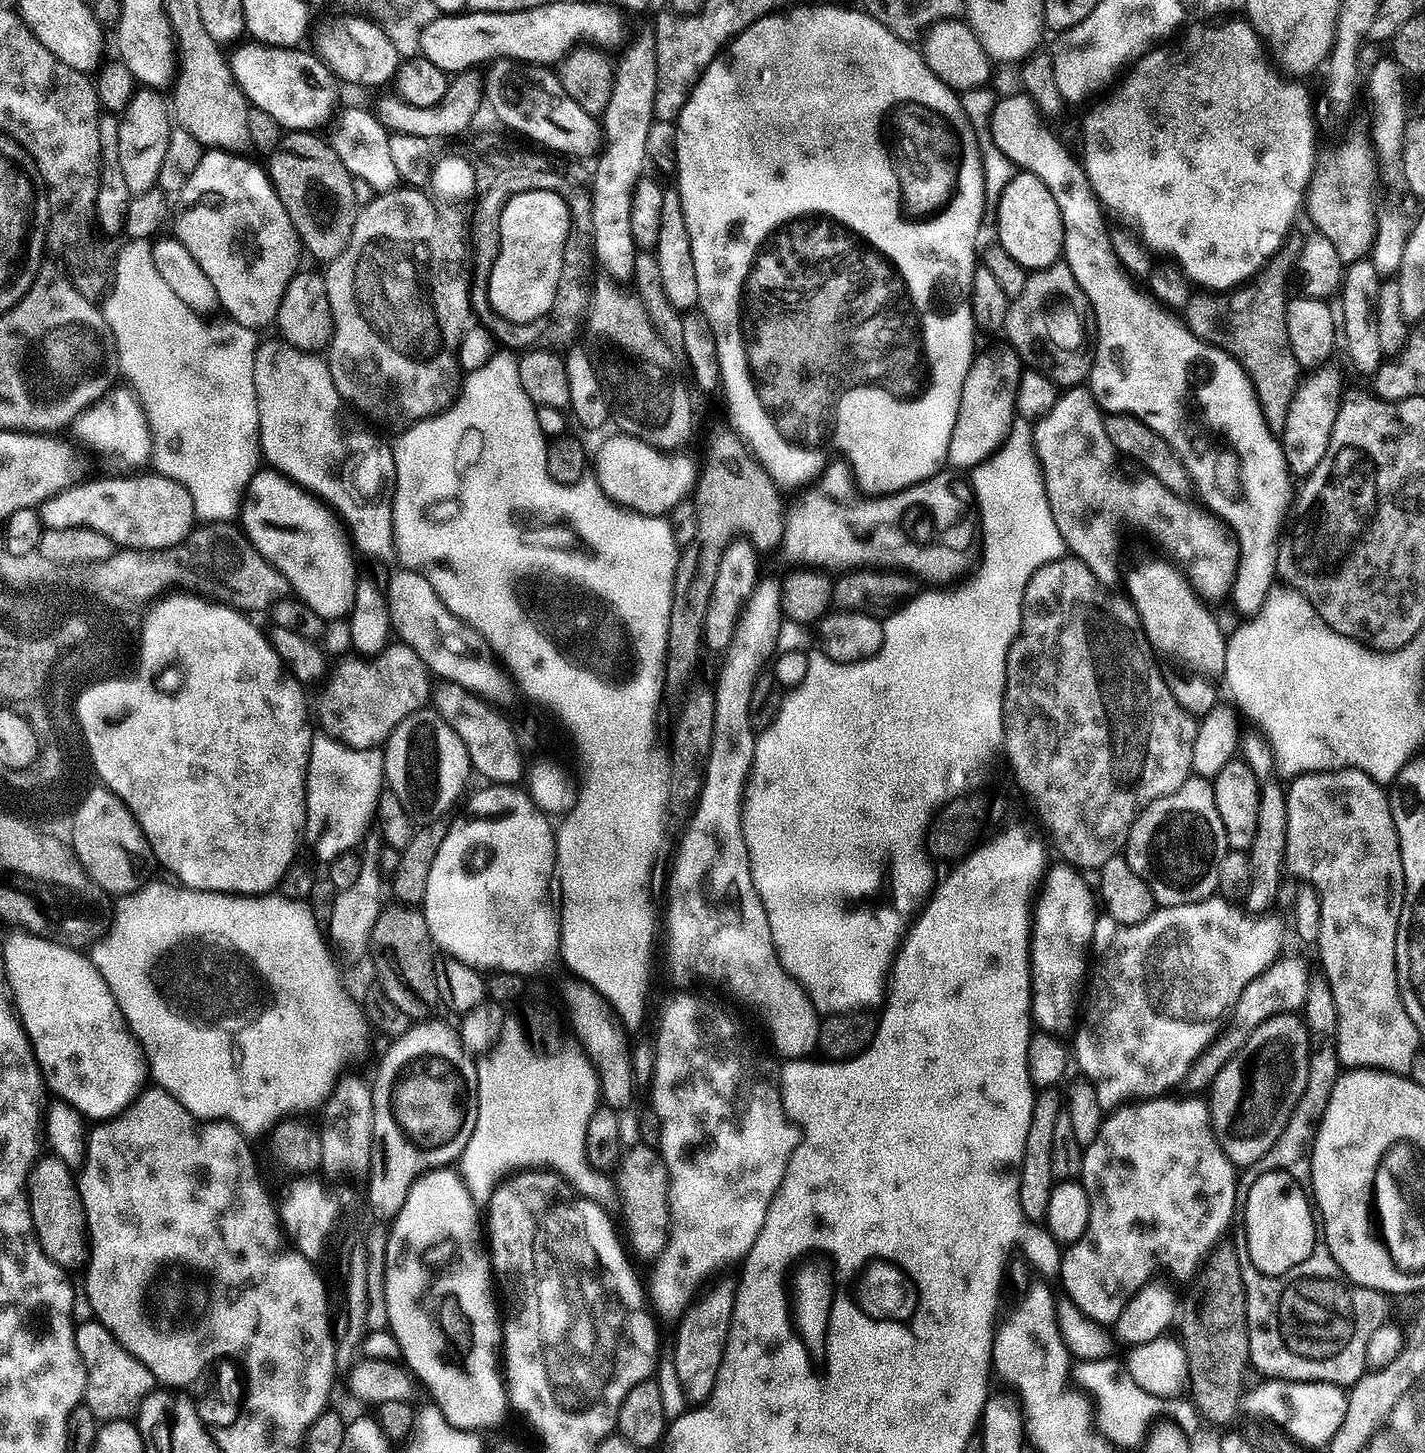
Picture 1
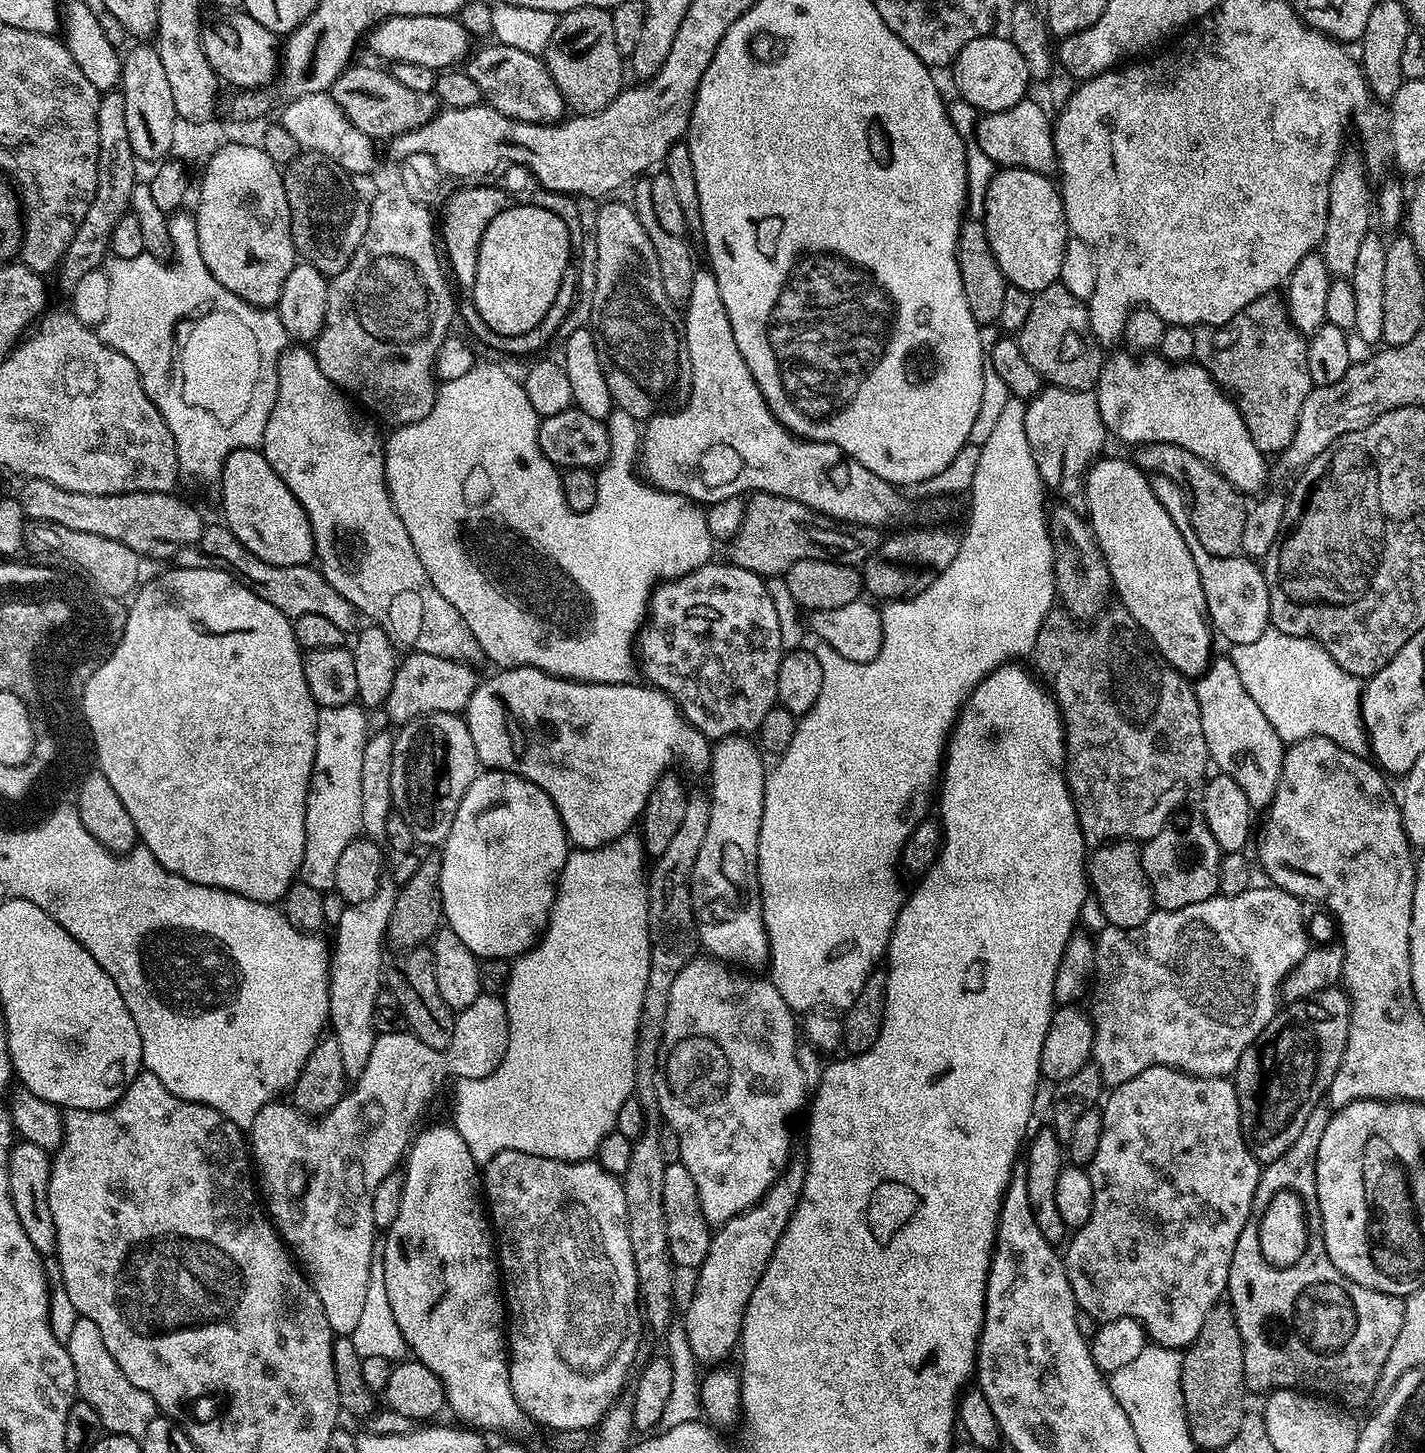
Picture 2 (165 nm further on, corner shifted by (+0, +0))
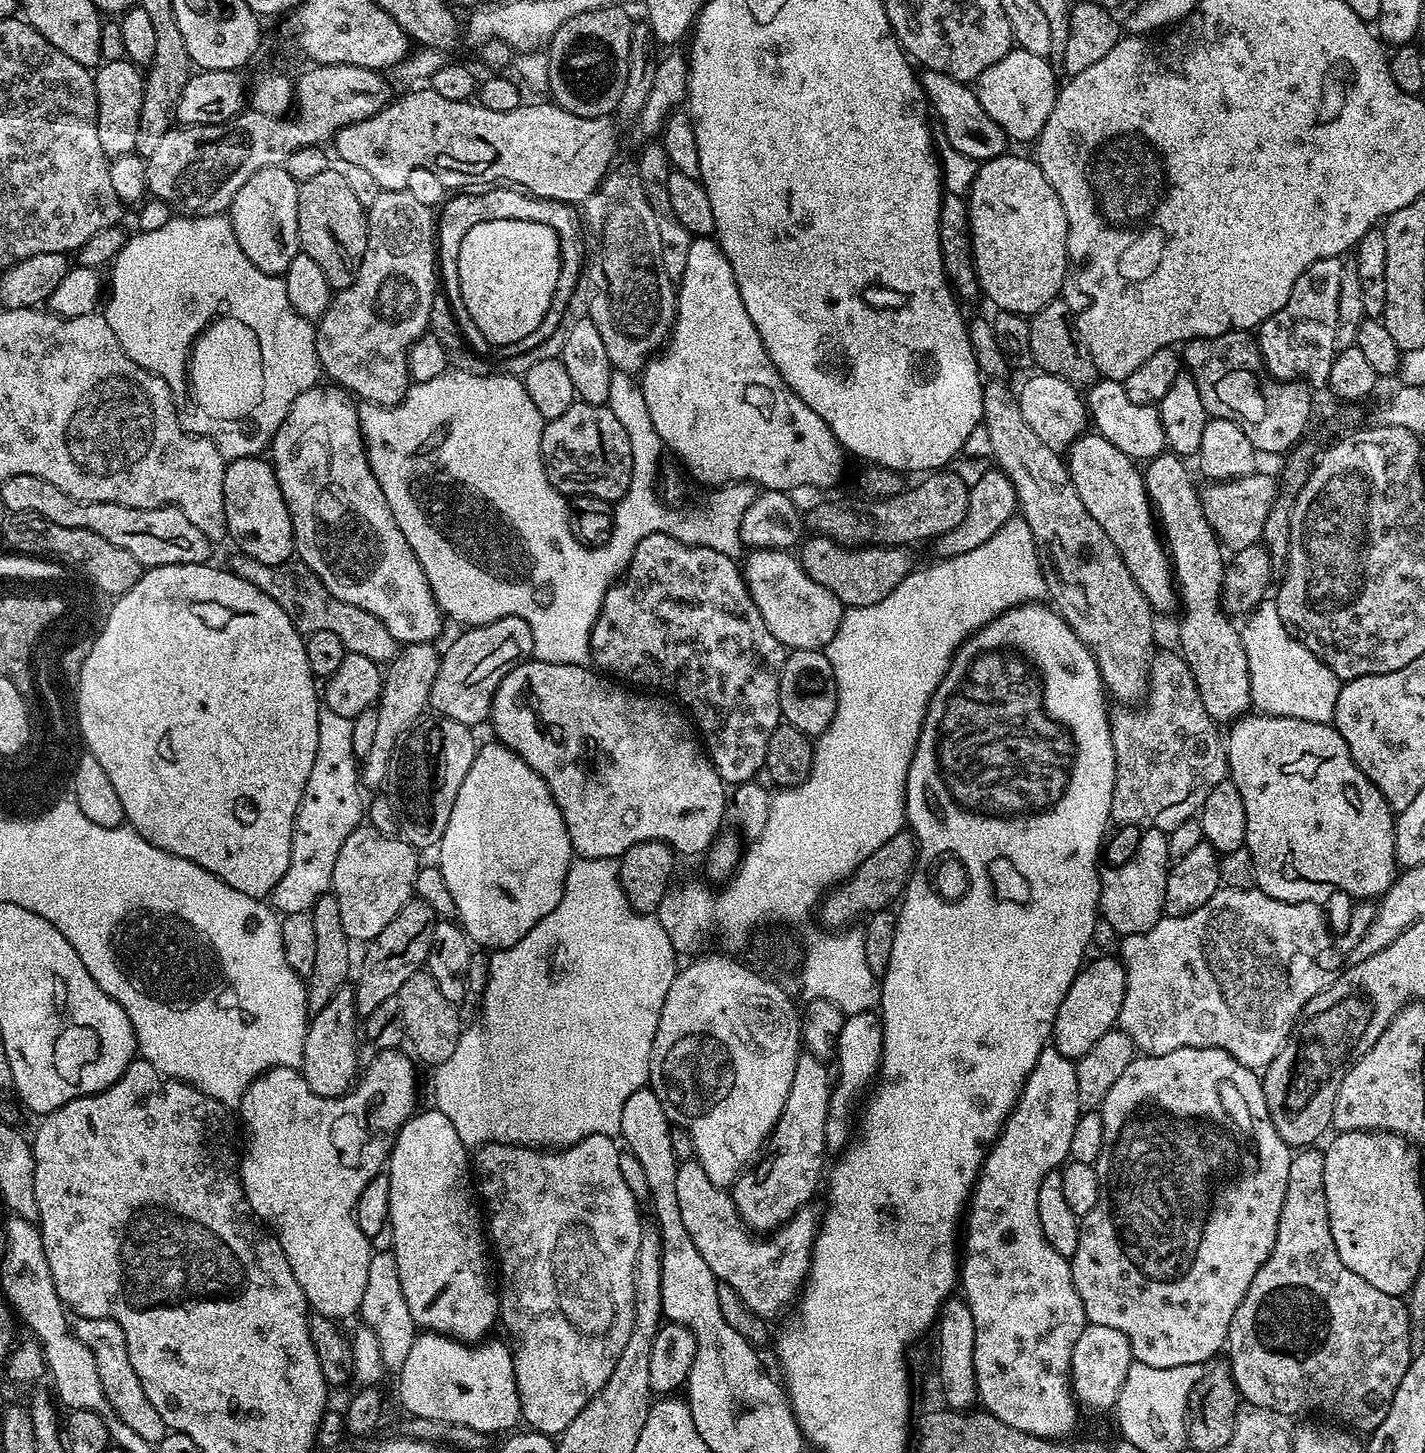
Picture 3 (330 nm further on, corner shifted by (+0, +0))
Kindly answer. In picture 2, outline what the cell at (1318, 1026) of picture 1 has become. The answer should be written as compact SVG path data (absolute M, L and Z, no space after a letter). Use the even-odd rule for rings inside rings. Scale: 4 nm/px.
M1321 1102L1314 1106L1312 1116L1306 1118L1306 1126L1302 1126L1302 1134L1298 1134L1298 1138L1294 1138L1294 1142L1290 1142L1288 1149L1278 1158L1263 1165L1256 1191L1256 1204L1260 1206L1267 1204L1279 1192L1297 1192L1306 1205L1308 1217L1308 1247L1305 1253L1289 1268L1276 1268L1260 1249L1259 1227L1249 1227L1238 1238L1236 1253L1230 1264L1226 1296L1242 1334L1244 1383L1251 1391L1253 1388L1256 1392L1267 1394L1278 1388L1294 1388L1311 1390L1337 1401L1345 1400L1340 1401L1345 1405L1364 1404L1371 1398L1372 1391L1377 1391L1382 1366L1386 1366L1386 1358L1390 1358L1390 1350L1402 1330L1404 1300L1346 1278L1346 1274L1342 1274L1342 1270L1338 1270L1338 1266L1334 1266L1326 1254L1316 1189L1316 1159L1318 1145L1322 1142L1322 1134L1326 1134L1326 1126L1332 1114L1333 1109L1327 1103Z

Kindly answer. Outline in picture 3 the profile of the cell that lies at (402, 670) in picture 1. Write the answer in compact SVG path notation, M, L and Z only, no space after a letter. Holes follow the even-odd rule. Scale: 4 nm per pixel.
M517 616L498 618L498 622L461 632L464 633L448 649L443 649L428 703L433 713L477 726L491 717L494 694L504 675L532 656L536 636L528 623Z

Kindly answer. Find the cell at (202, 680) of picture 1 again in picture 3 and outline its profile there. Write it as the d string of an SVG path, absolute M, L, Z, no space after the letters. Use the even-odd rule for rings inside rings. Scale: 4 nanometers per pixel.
M208 562L167 564L157 568L148 568L145 571L140 588L133 590L132 596L124 596L124 600L120 600L116 612L110 613L108 628L102 630L100 644L95 644L92 656L88 656L86 667L84 667L84 688L80 688L80 711L78 711L77 717L83 717L82 723L79 724L80 735L87 751L98 762L102 762L102 770L106 770L106 775L109 776L110 783L114 785L114 791L117 792L118 799L122 802L124 819L135 832L142 834L142 838L146 838L146 842L150 842L178 858L186 858L190 862L202 866L202 870L210 870L210 874L222 878L222 882L226 882L226 886L234 886L234 890L242 890L242 894L264 898L272 893L274 886L278 886L282 874L286 874L286 866L290 866L290 842L294 830L296 806L302 798L302 790L306 790L306 781L310 779L310 770L314 767L314 754L318 754L318 718L322 707L322 696L318 691L317 677L313 676L310 670L310 658L306 658L305 637L294 626L294 622L290 622L286 610L282 610L282 606L278 606L278 602L274 602L266 594L262 594L262 590L258 590L258 586L250 586L250 582L238 578L227 567L211 568L210 565L211 563Z

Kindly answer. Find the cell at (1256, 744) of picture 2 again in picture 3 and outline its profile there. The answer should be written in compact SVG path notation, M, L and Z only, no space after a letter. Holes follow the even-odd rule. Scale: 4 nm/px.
M1161 451L1160 455L1143 465L1144 485L1168 549L1168 559L1172 562L1172 575L1178 589L1178 604L1182 609L1179 613L1179 651L1194 674L1198 694L1202 694L1202 702L1210 718L1217 722L1235 722L1253 707L1244 637L1232 625L1235 623L1224 611L1222 603L1225 549L1217 540L1210 522L1206 522L1198 484L1196 488L1184 464L1187 463L1175 452Z

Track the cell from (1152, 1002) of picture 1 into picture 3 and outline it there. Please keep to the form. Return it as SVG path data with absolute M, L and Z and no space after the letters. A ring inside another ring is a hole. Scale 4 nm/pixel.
M1221 886L1206 902L1206 906L1198 906L1185 916L1161 916L1158 923L1150 930L1142 934L1123 937L1119 941L1118 959L1126 970L1126 998L1122 998L1122 1010L1118 1021L1119 1031L1125 1032L1133 1044L1143 1055L1157 1056L1158 1054L1170 1054L1170 1050L1182 1050L1183 1048L1221 1048L1226 1050L1242 1066L1253 1070L1263 1070L1268 1063L1282 1050L1286 1038L1291 1034L1300 1012L1322 990L1326 990L1336 980L1342 971L1342 956L1336 953L1336 944L1328 922L1324 918L1323 907L1319 903L1307 900L1291 904L1278 898L1270 898L1265 892L1251 888L1225 888Z

